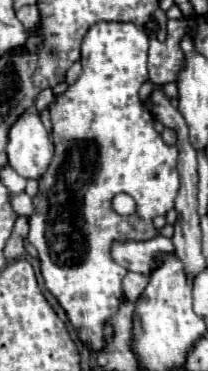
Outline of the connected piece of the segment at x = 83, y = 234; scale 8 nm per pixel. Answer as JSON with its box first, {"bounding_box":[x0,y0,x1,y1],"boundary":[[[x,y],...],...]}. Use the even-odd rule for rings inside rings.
{"bounding_box":[29,23,179,351],"boundary":[[[99,23],[99,25],[93,25],[85,39],[83,39],[83,45],[81,45],[81,65],[83,65],[83,73],[81,77],[69,85],[69,89],[61,95],[55,97],[55,101],[51,103],[51,123],[53,123],[53,159],[47,167],[47,171],[43,173],[43,177],[39,179],[39,193],[33,197],[33,205],[35,205],[35,211],[33,215],[29,217],[29,243],[37,249],[39,253],[39,263],[41,263],[41,277],[43,277],[43,283],[45,287],[53,293],[53,297],[59,301],[59,305],[63,307],[63,311],[67,313],[67,319],[69,323],[73,325],[75,333],[77,333],[77,339],[83,343],[83,347],[91,349],[91,351],[103,351],[107,347],[107,343],[113,341],[113,325],[109,323],[111,317],[117,315],[121,303],[123,303],[123,277],[127,275],[127,269],[123,269],[113,257],[111,257],[111,247],[113,243],[123,243],[123,241],[147,241],[147,239],[153,239],[157,237],[157,229],[153,229],[153,217],[157,215],[165,215],[169,209],[173,209],[173,201],[175,201],[175,193],[179,191],[179,173],[177,173],[177,147],[169,147],[163,143],[161,135],[155,131],[153,123],[153,115],[145,109],[145,105],[141,103],[139,99],[139,87],[145,83],[147,79],[147,47],[149,47],[149,35],[147,31],[143,31],[141,27],[133,25],[133,23]],[[117,193],[127,193],[135,199],[135,205],[137,205],[137,211],[135,215],[129,215],[129,217],[121,217],[113,211],[111,207],[111,199],[117,195]],[[121,221],[129,221],[133,225],[133,231],[129,233],[121,233],[119,231],[119,223]]]}

